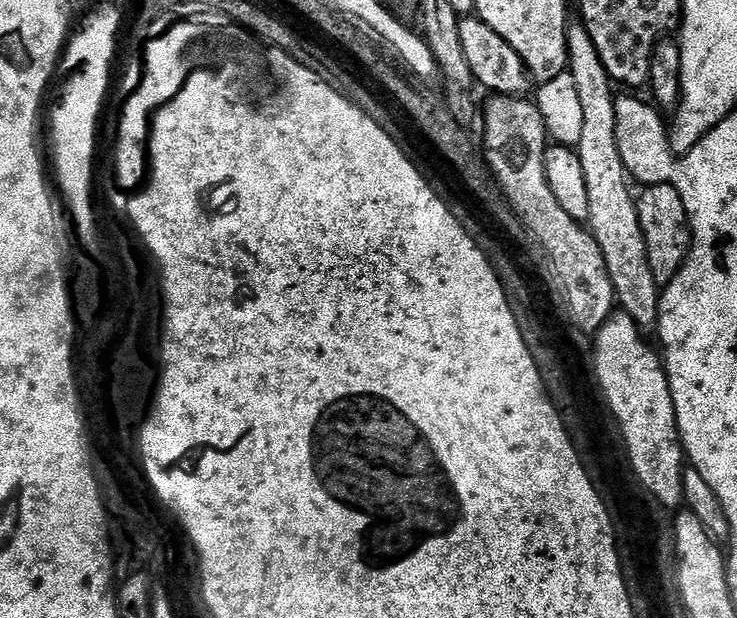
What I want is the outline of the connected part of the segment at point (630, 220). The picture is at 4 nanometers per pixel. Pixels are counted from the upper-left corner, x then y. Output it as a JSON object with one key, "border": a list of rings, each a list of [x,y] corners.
{"border":[[[572,22],[568,26],[568,66],[566,69],[574,78],[574,86],[578,90],[578,102],[582,102],[582,138],[578,151],[582,158],[582,170],[586,173],[586,195],[590,197],[590,214],[586,224],[592,237],[602,250],[602,258],[606,258],[606,270],[610,274],[610,282],[614,286],[616,303],[641,330],[655,329],[660,319],[661,285],[654,282],[654,274],[650,270],[650,262],[646,254],[646,242],[642,234],[642,226],[638,222],[634,192],[628,189],[630,177],[622,162],[622,154],[618,154],[618,138],[616,137],[616,102],[617,93],[612,93],[614,82],[608,77],[606,66],[602,66],[602,58],[598,58],[598,50],[594,42],[590,42],[590,34],[583,22]]]}

